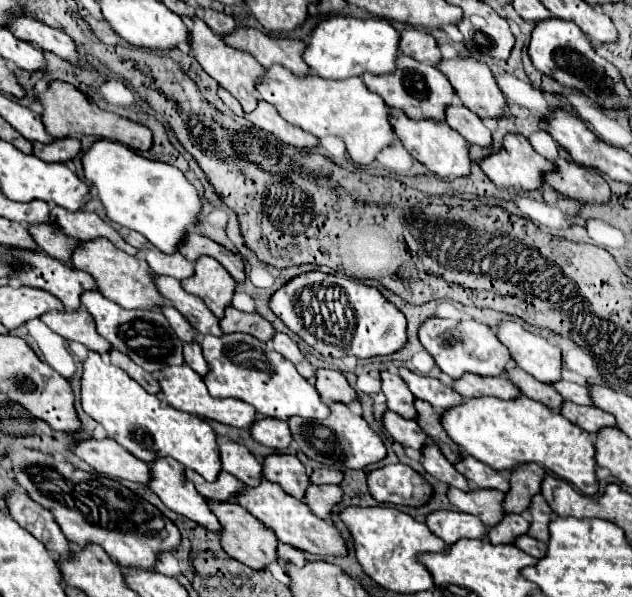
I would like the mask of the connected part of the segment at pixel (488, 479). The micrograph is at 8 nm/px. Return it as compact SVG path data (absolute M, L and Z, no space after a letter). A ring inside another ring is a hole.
M462 456L458 460L456 470L476 488L496 488L500 492L508 490L508 478L498 474L494 468L488 468L486 464L480 464L478 460L472 460L470 456Z

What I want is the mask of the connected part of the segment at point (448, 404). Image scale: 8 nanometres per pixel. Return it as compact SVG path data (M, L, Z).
M398 368L398 374L406 382L408 390L416 398L430 402L436 408L436 412L444 412L444 410L460 404L460 400L462 400L460 394L456 394L452 388L440 384L436 378L418 376L418 374L410 372L408 368Z

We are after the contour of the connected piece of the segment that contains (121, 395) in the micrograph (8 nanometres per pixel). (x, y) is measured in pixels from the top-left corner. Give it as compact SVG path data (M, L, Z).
M88 350L88 356L82 362L80 398L84 412L102 424L108 436L136 458L152 462L160 456L172 456L210 482L216 480L218 472L222 470L216 448L216 432L200 416L180 412L170 404L164 404L156 394L148 394L122 368L104 362L94 350Z

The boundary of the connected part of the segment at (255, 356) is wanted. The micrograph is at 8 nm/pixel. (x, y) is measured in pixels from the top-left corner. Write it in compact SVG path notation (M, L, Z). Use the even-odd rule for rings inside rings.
M250 334L204 336L202 356L208 362L204 382L214 398L238 398L252 404L258 414L280 420L288 420L290 416L320 420L330 414L330 408L322 402L316 388L296 372L294 364Z

